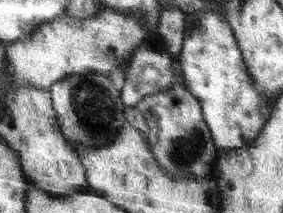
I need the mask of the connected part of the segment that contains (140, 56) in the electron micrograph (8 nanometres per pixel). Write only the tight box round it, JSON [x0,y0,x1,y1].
[119,45,174,106]

